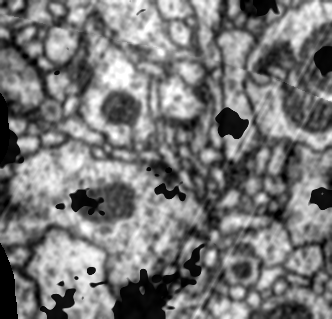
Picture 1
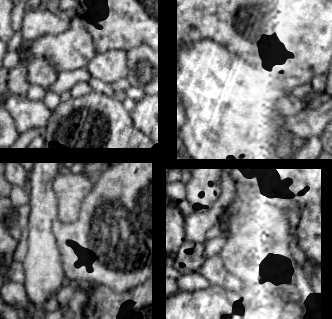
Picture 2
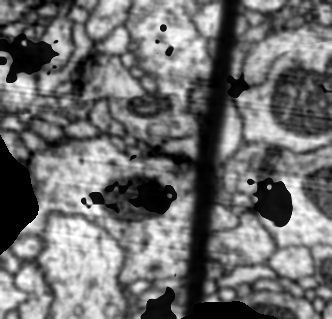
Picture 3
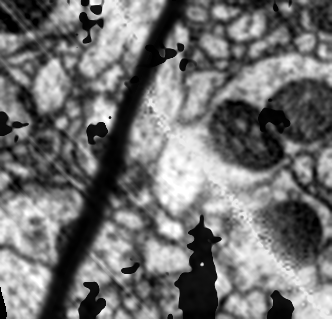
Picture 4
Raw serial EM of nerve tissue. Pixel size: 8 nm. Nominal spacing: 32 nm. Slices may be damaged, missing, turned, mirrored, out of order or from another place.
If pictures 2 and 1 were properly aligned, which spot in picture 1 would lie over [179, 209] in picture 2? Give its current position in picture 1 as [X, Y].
[38, 66]

